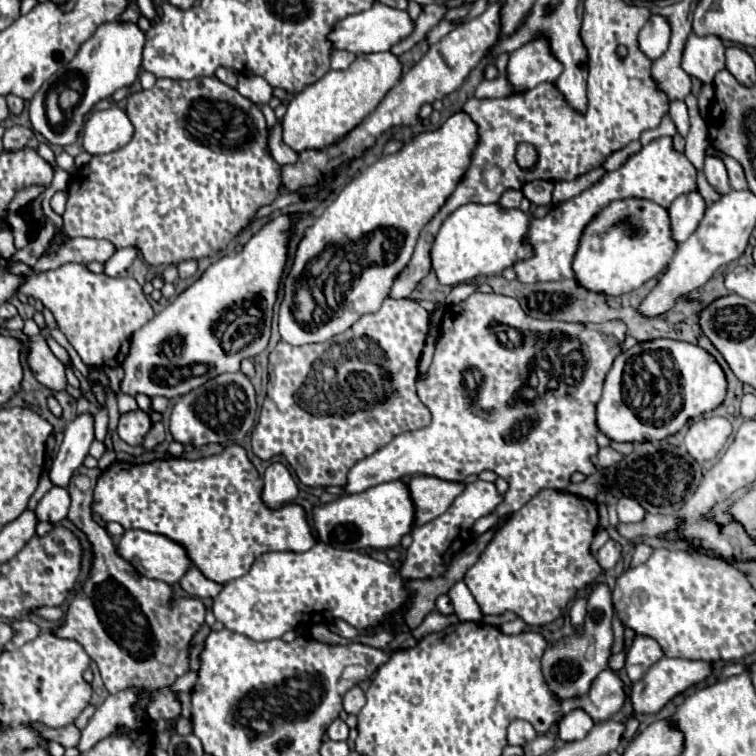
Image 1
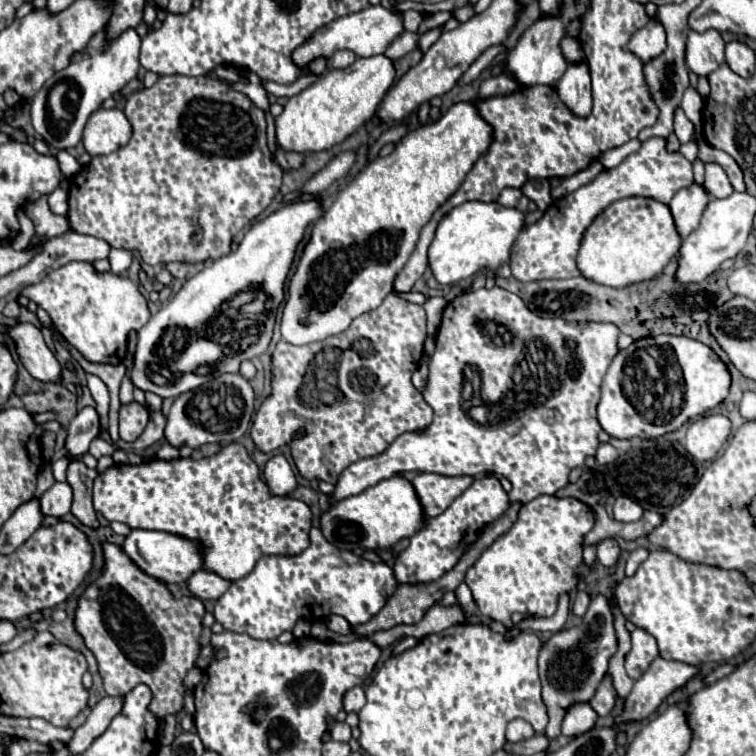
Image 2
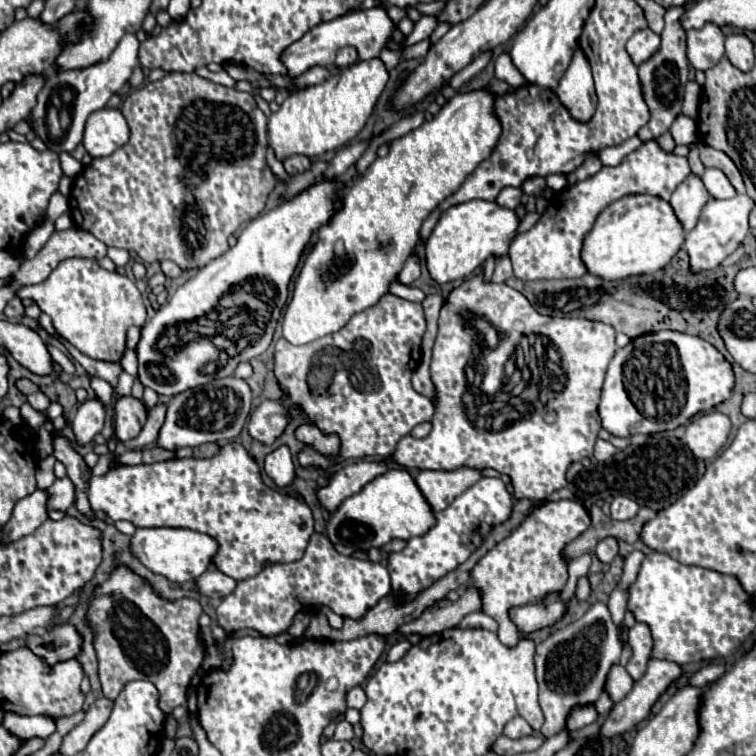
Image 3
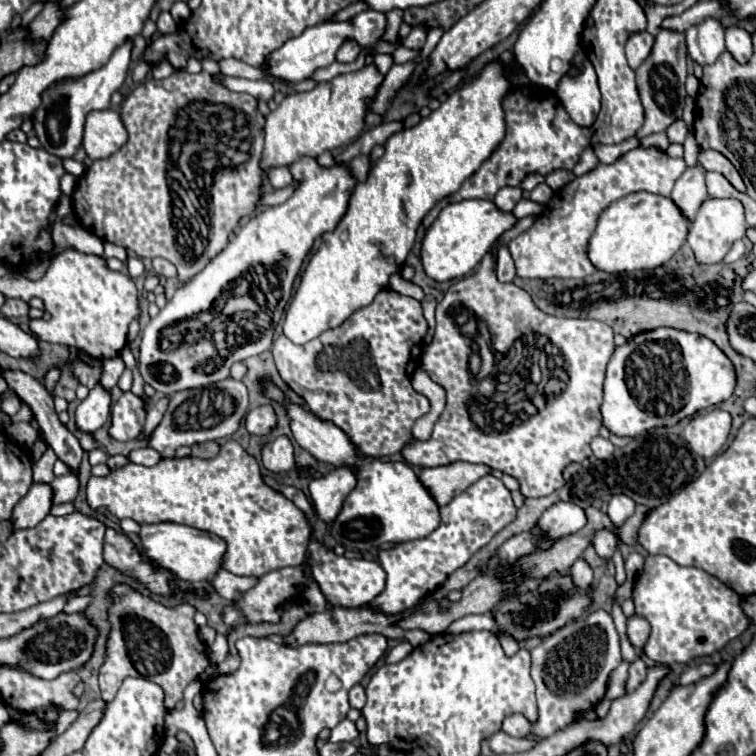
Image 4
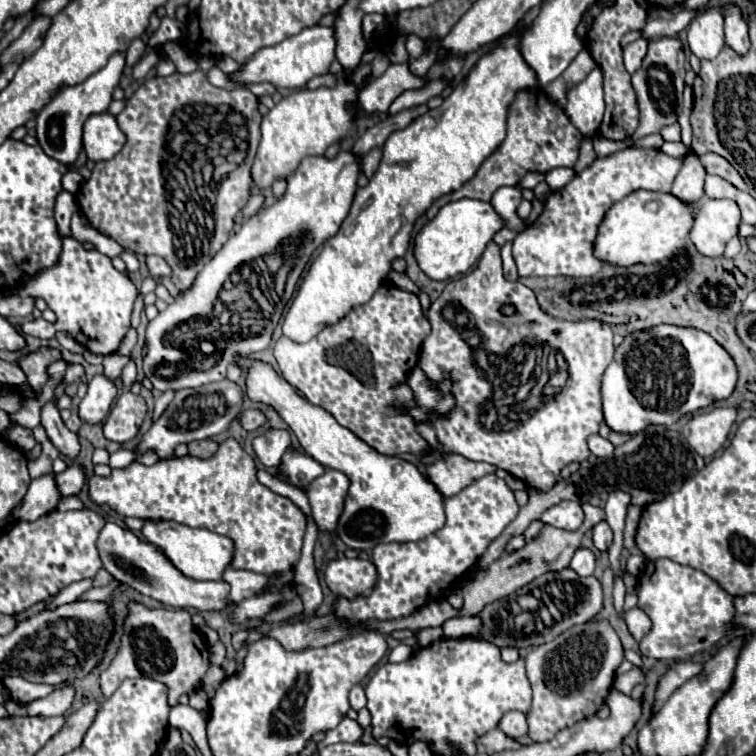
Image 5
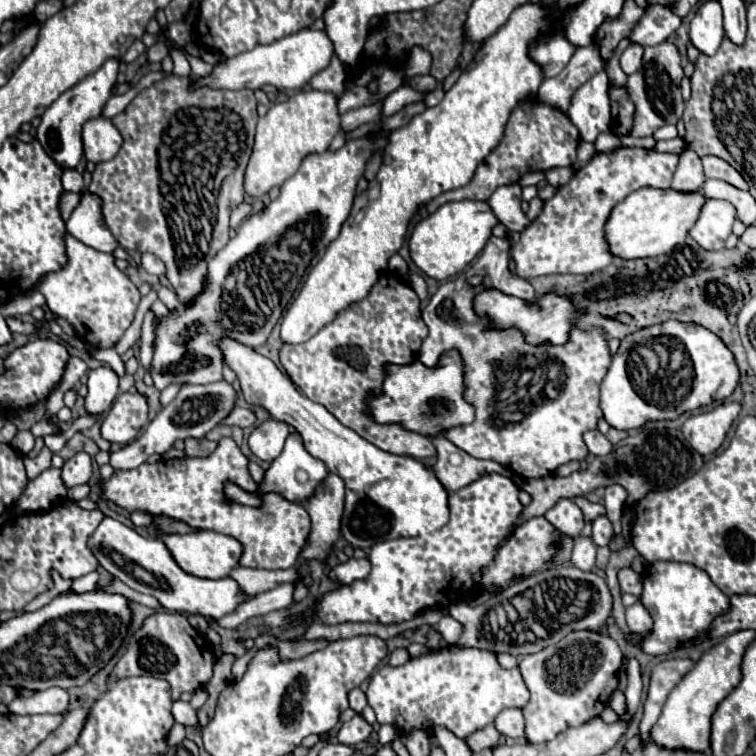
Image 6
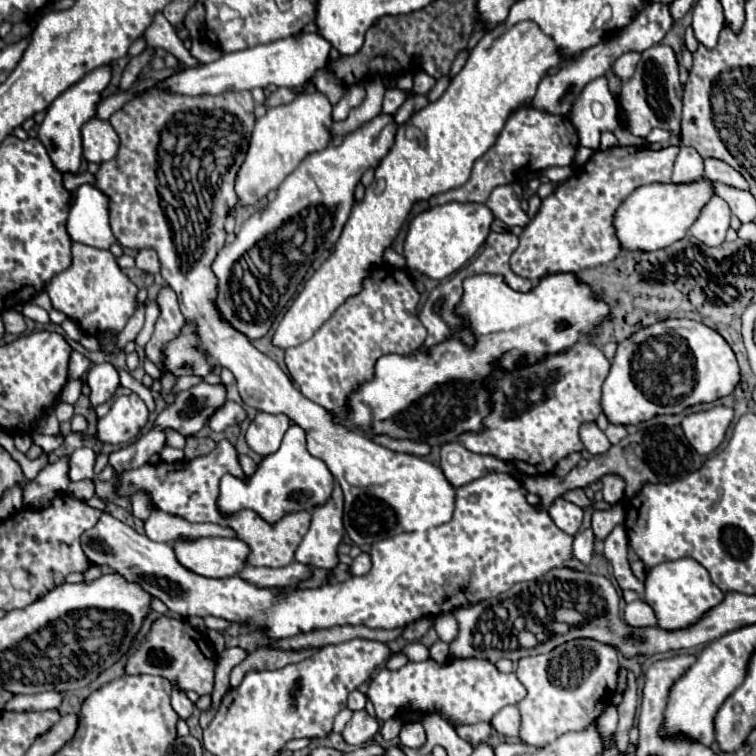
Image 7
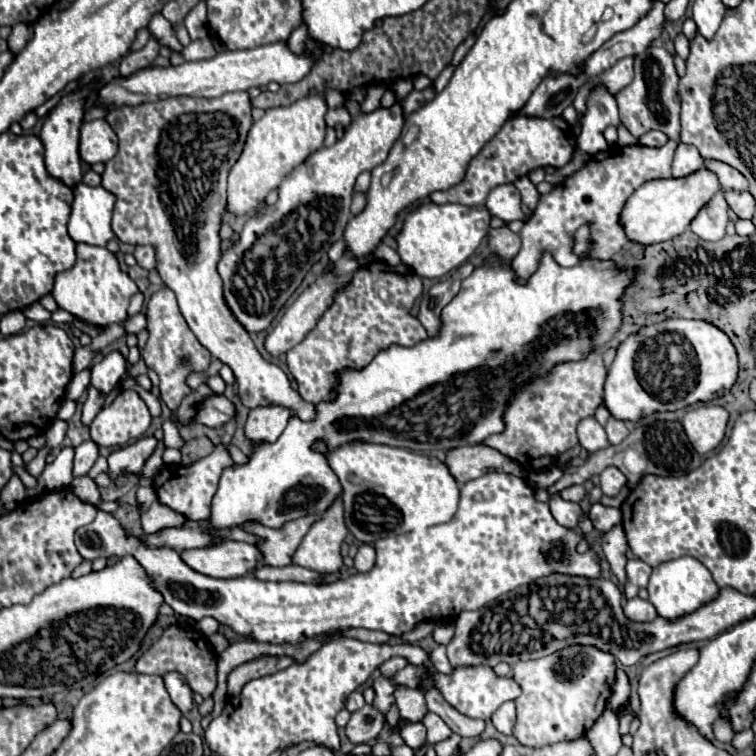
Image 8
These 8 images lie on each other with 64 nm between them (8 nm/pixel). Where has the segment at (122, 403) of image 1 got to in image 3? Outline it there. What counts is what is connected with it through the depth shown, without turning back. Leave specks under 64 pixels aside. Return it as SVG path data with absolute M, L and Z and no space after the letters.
M122 372L122 374L118 376L118 384L116 384L118 396L128 396L130 390L132 390L132 384L134 384L134 378L132 378L128 372Z

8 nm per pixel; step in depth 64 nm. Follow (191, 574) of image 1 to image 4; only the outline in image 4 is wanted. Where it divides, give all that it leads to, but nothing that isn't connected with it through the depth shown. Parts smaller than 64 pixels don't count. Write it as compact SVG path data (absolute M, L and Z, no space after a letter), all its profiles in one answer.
M224 568L218 570L216 578L210 582L210 586L220 594L224 596L228 602L234 602L238 600L244 592L248 592L250 588L254 588L258 582L258 578L254 576L236 576Z

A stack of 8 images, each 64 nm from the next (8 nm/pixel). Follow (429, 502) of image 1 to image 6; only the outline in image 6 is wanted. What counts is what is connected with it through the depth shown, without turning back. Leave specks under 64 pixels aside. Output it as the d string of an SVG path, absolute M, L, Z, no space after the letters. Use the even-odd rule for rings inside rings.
M436 436L432 442L434 442L436 450L438 450L438 462L434 466L434 472L436 472L438 480L444 484L444 488L450 490L450 492L456 492L456 490L468 486L470 482L478 480L484 474L502 472L504 470L504 466L500 466L494 460L480 460L480 458L468 456L464 450L456 448L444 436ZM454 452L460 454L460 458L462 458L460 464L452 464L450 462Z

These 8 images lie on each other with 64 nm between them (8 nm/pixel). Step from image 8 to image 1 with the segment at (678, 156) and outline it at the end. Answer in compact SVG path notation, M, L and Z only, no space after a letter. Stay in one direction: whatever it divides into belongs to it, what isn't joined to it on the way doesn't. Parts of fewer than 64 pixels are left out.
M688 192L684 196L678 196L668 212L672 220L672 236L676 242L684 242L700 224L706 210L706 202L700 196L700 192Z

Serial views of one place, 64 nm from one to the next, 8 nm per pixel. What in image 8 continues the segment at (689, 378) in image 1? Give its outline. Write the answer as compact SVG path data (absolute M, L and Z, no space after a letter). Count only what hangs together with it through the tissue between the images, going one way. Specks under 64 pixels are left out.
M664 320L654 326L644 326L628 336L616 350L616 358L608 368L604 384L604 404L618 420L640 420L652 412L680 410L696 402L710 402L730 392L738 376L738 356L730 338L704 320Z

